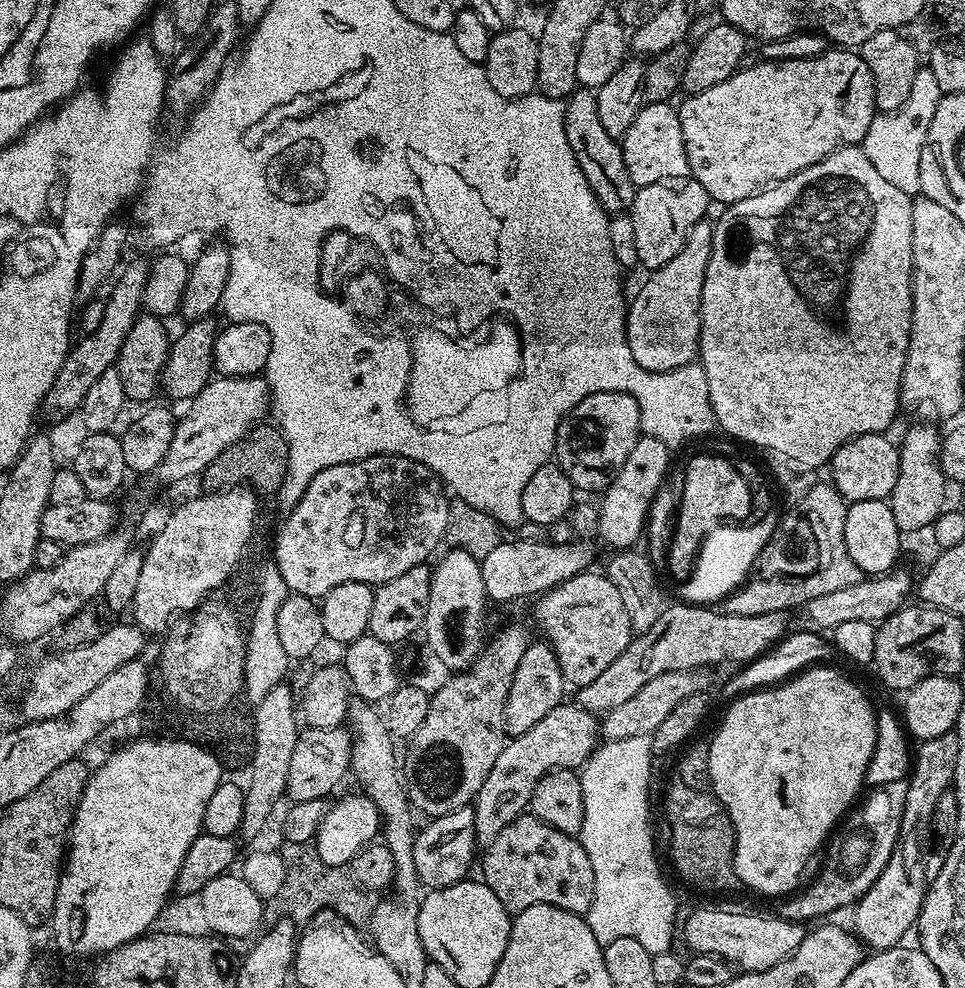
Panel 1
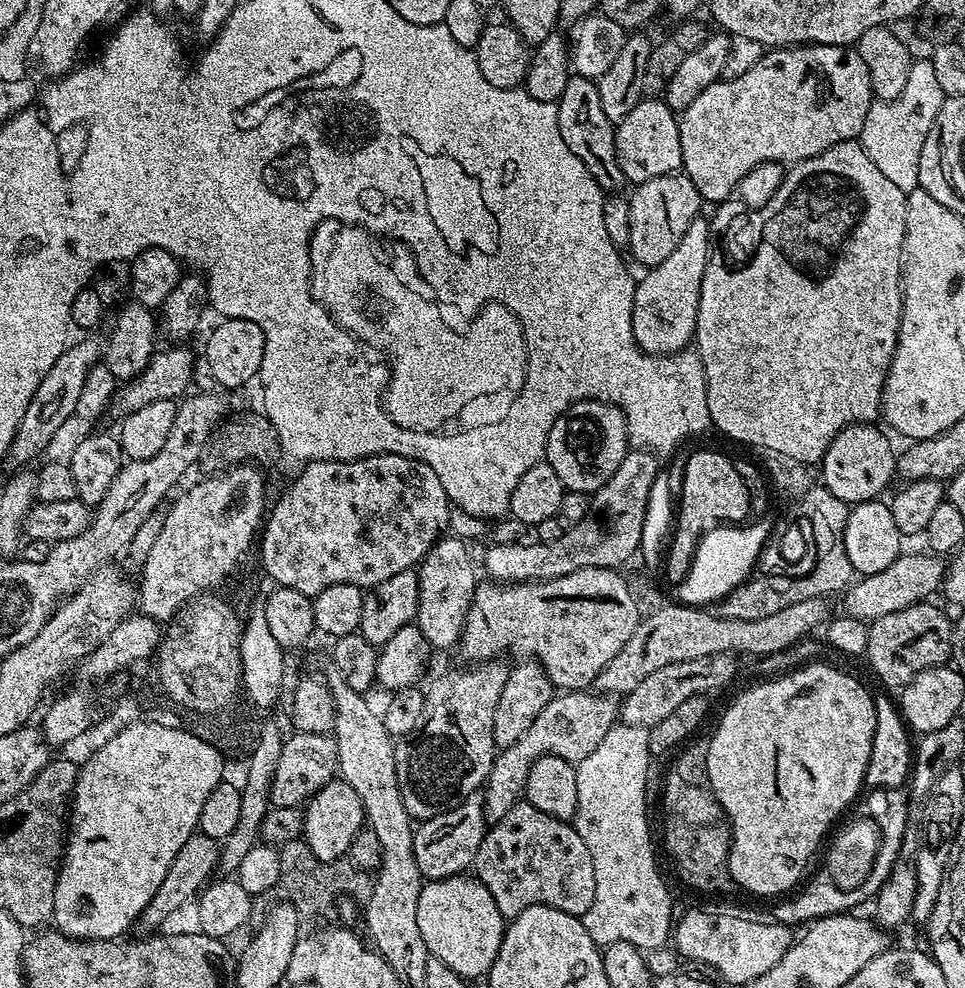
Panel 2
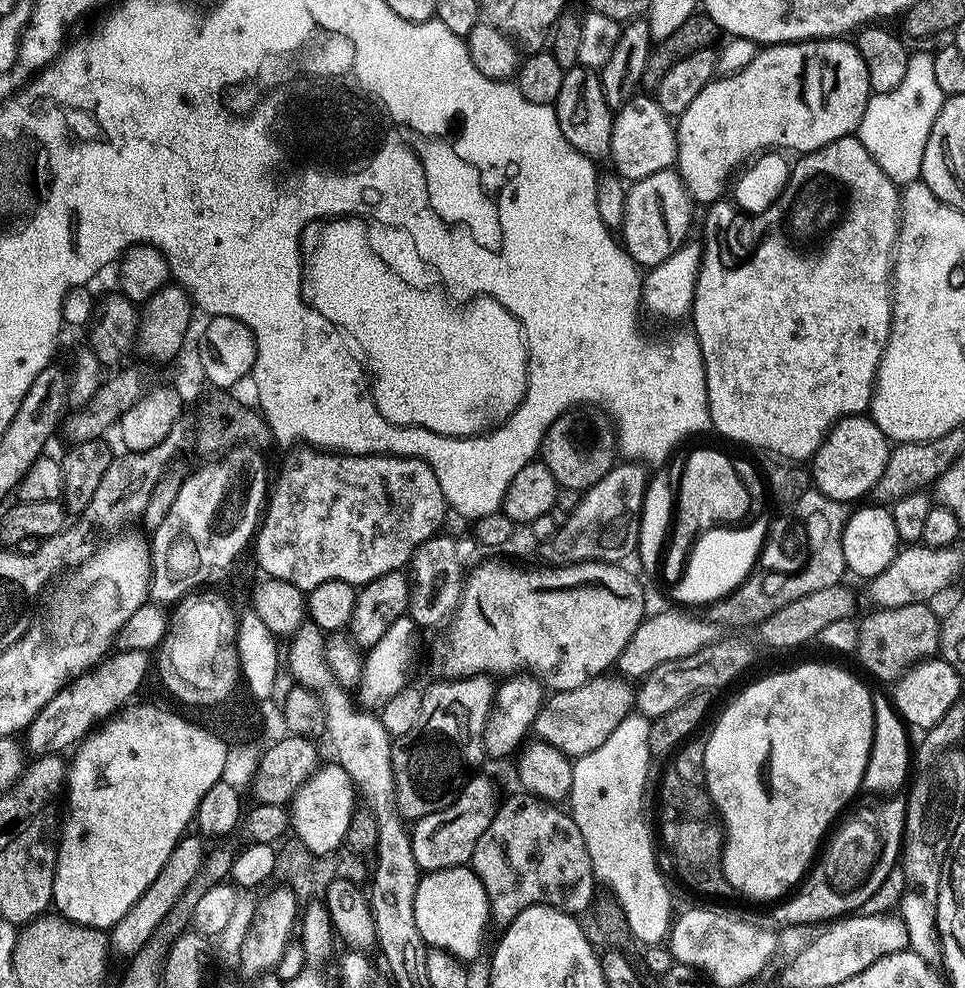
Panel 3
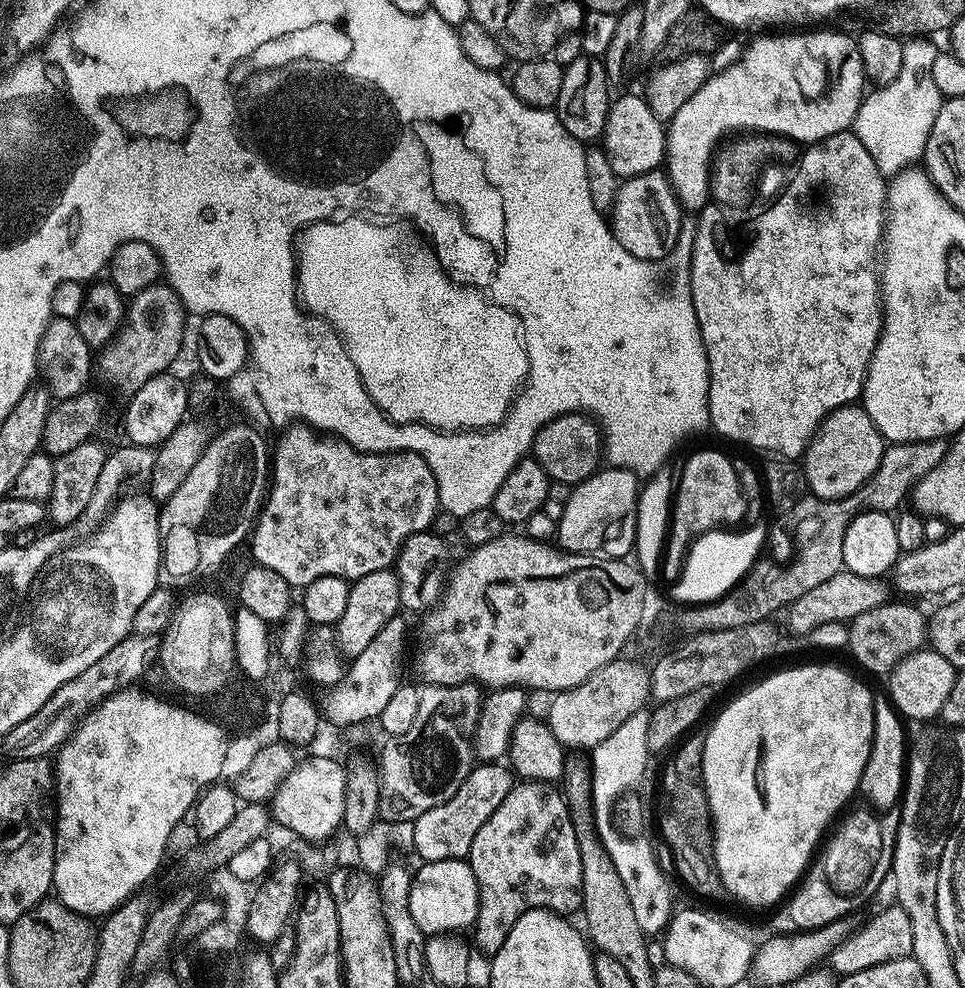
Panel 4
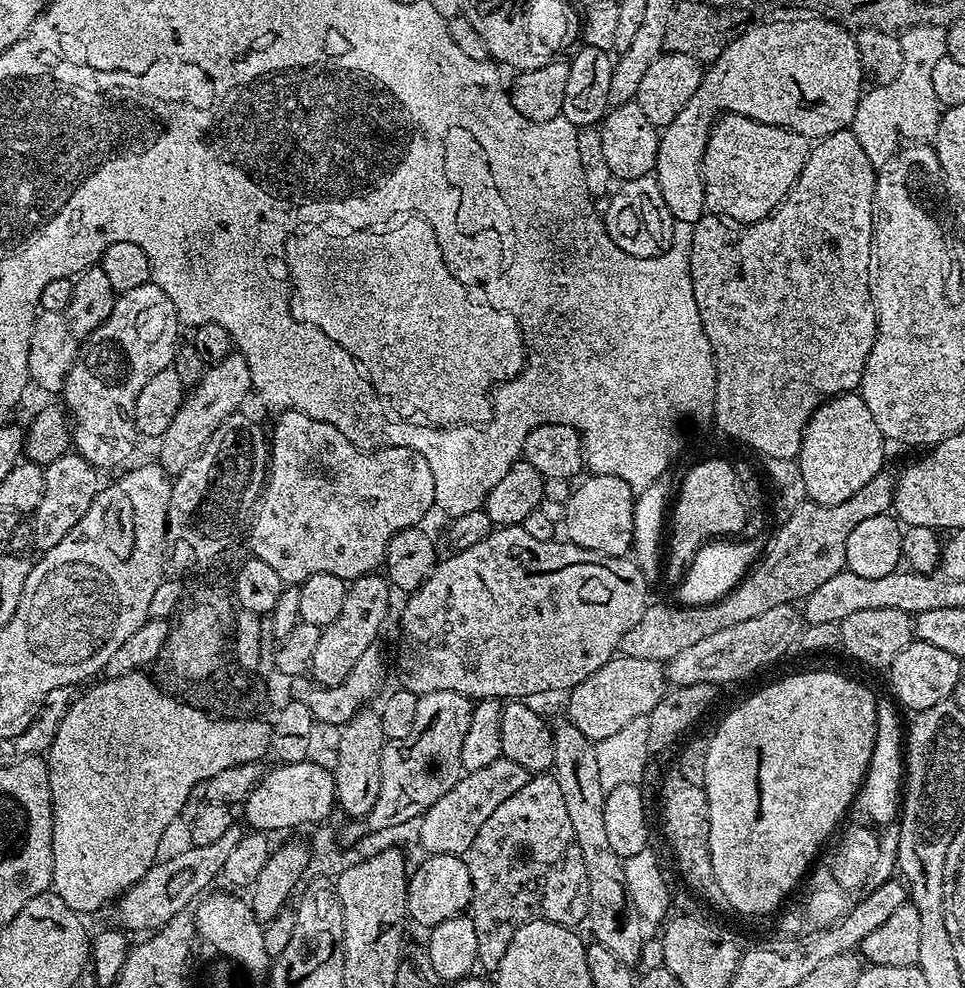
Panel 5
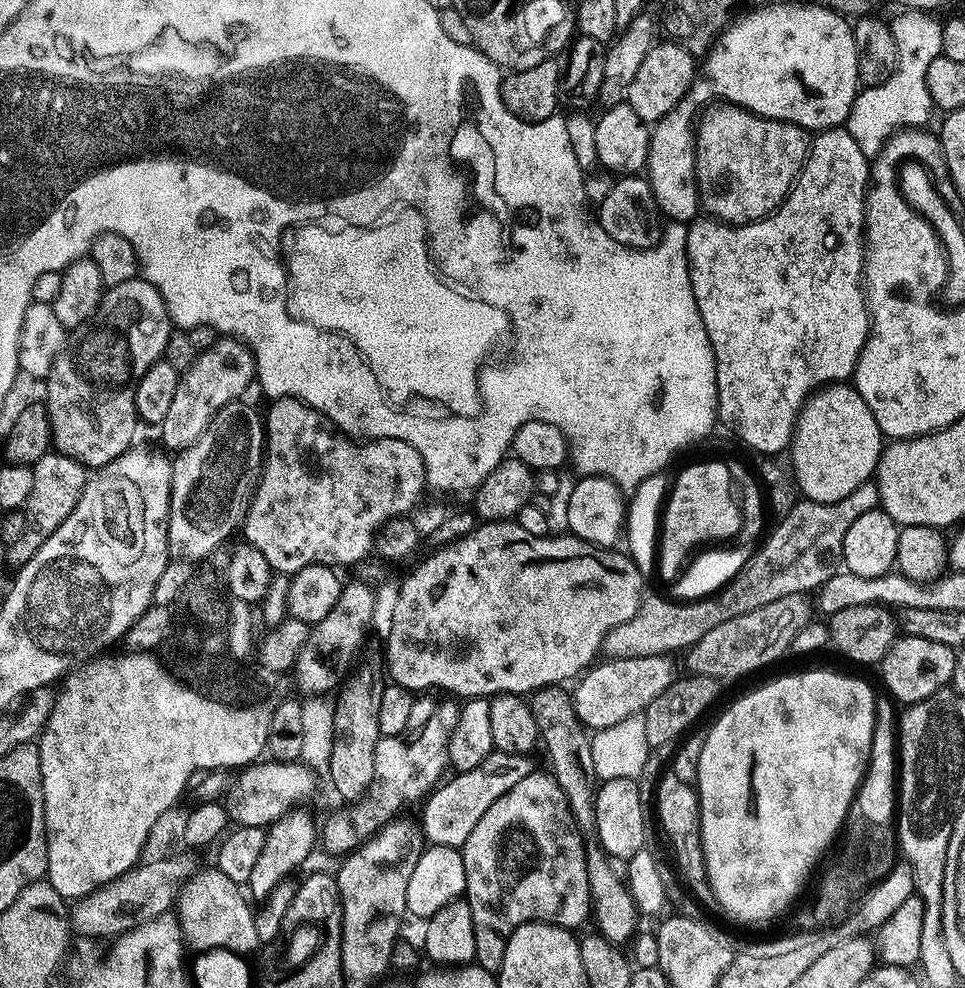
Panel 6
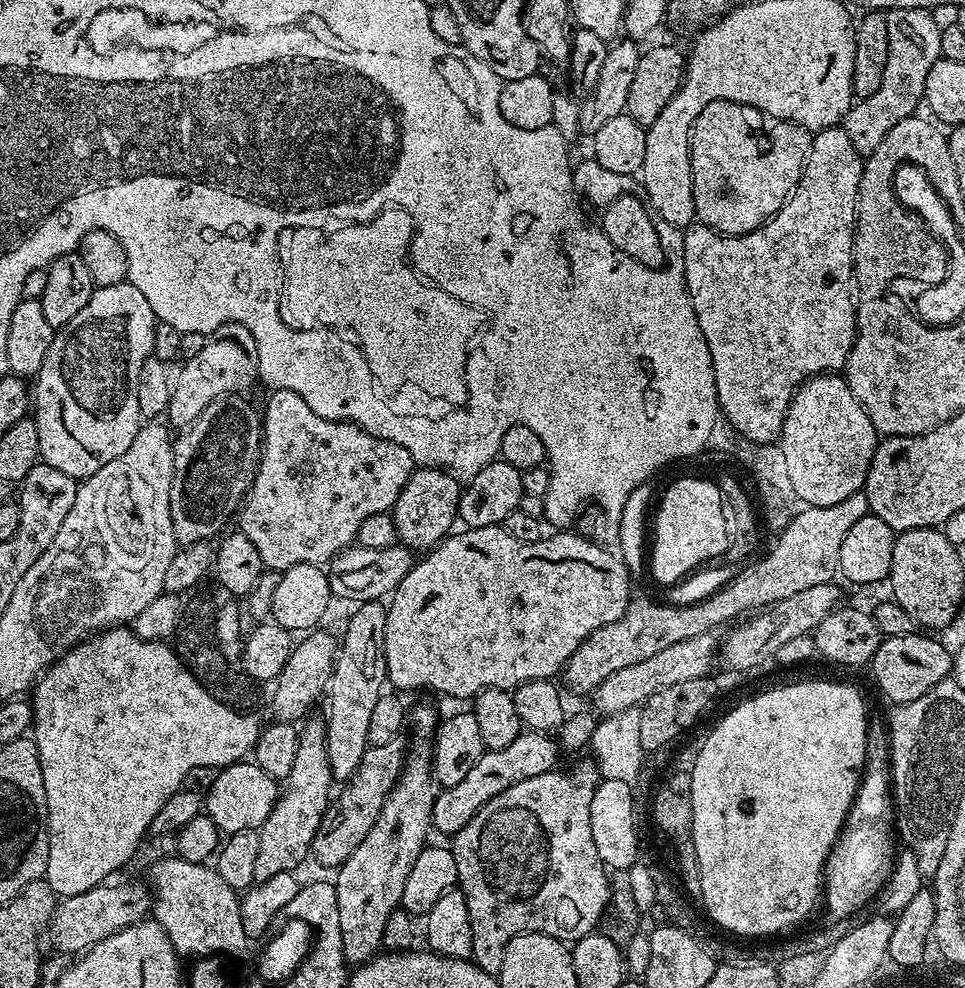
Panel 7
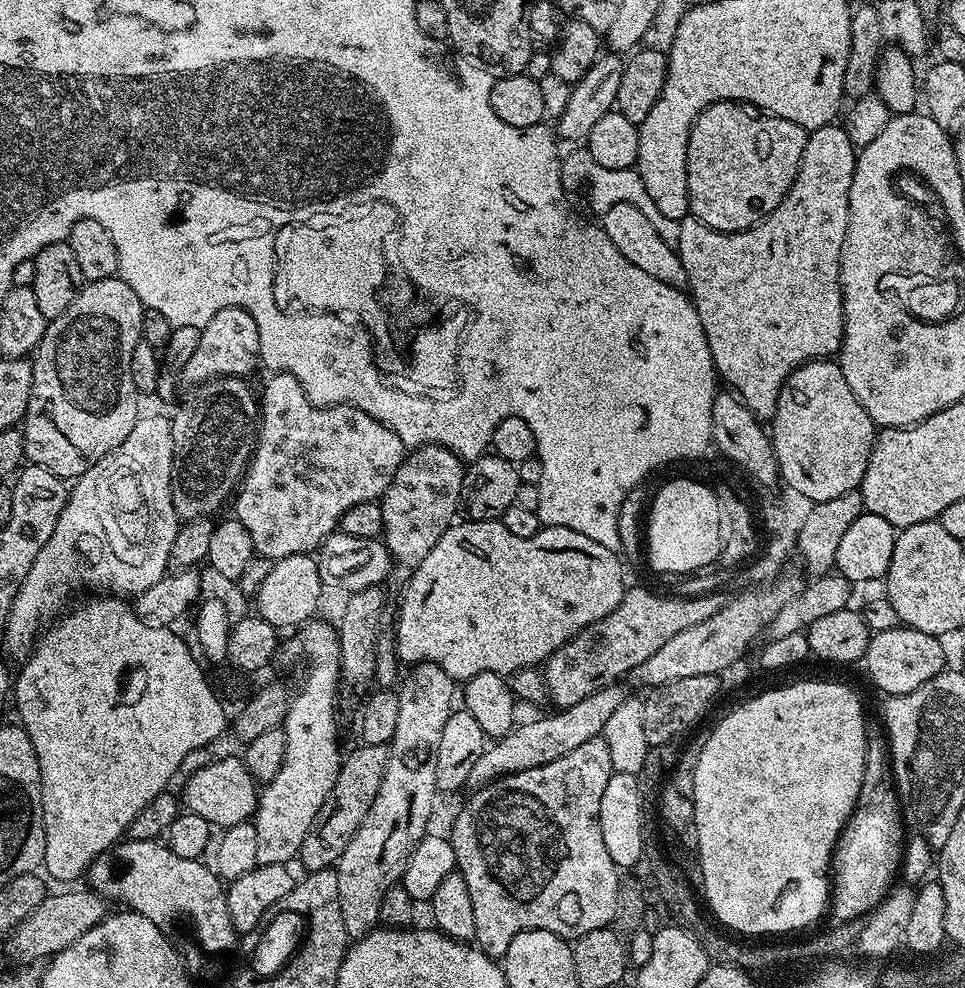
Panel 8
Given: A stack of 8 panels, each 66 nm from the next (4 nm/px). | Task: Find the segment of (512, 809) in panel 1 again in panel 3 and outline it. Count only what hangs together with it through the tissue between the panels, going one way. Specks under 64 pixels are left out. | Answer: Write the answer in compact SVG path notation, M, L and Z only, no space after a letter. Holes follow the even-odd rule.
M612 675L596 676L574 690L552 692L536 716L535 731L569 758L598 750L598 746L606 742L614 726L618 726L618 722L629 716L634 708L634 688L632 690L628 685L631 683L623 675Z

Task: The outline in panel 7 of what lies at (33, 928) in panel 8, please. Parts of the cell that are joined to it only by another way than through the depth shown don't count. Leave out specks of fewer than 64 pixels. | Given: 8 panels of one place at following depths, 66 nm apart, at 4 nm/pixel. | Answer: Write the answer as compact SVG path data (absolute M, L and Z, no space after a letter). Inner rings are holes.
M105 882L94 886L90 890L82 890L82 894L65 896L57 903L52 922L50 925L50 936L52 932L52 944L57 953L80 954L98 943L104 936L109 936L124 928L126 925L134 925L138 921L147 917L152 908L152 892L145 884L140 882L124 882L122 884L112 884Z

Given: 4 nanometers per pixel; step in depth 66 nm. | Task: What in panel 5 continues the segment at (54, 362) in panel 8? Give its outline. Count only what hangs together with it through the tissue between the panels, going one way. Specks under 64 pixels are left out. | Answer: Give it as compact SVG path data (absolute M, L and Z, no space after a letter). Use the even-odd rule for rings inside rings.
M149 282L142 286L134 286L134 290L126 290L117 295L110 318L102 322L79 345L76 361L69 369L62 387L63 407L70 417L70 444L82 458L86 458L97 470L112 468L120 464L136 448L138 433L134 406L138 402L138 394L142 394L142 386L158 374L158 370L173 367L177 345L181 343L180 315L174 310L174 302L166 298L159 283Z

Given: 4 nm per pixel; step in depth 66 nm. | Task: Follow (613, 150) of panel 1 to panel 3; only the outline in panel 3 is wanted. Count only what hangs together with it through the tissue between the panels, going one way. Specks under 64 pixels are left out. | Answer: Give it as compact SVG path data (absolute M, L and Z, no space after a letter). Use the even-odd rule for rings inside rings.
M583 66L575 67L569 67L564 73L562 90L558 90L554 105L554 118L558 122L560 133L566 134L566 142L574 146L576 152L582 153L586 158L607 157L610 150L613 109L609 108L606 102L599 71Z

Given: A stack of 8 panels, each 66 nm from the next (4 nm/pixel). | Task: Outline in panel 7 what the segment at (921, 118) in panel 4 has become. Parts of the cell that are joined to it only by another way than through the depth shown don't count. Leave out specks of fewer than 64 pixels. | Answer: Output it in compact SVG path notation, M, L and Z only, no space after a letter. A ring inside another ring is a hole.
M926 8L890 9L884 12L886 35L890 38L890 54L882 86L878 86L870 98L857 99L842 121L842 127L850 137L850 142L854 142L854 150L858 150L861 158L867 158L878 146L878 142L882 142L882 138L886 138L894 126L898 126L898 122L917 111L916 103L921 103L926 74L930 74L930 66L941 59L941 25L936 24L932 15Z

